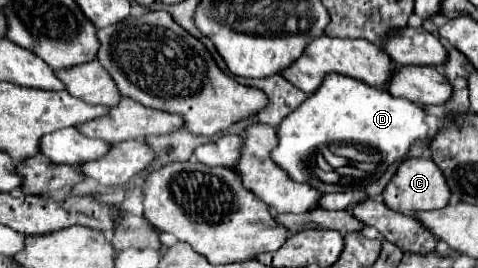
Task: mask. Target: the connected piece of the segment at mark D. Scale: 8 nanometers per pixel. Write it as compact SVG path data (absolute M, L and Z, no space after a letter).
M331 73L325 77L323 85L307 97L305 103L283 119L277 135L279 145L273 151L277 165L281 165L297 183L315 185L315 177L305 167L305 159L317 147L331 143L361 143L379 149L385 163L395 163L407 159L407 153L415 141L427 139L429 127L425 123L425 111L417 103L397 99L385 89L371 87L359 79Z

